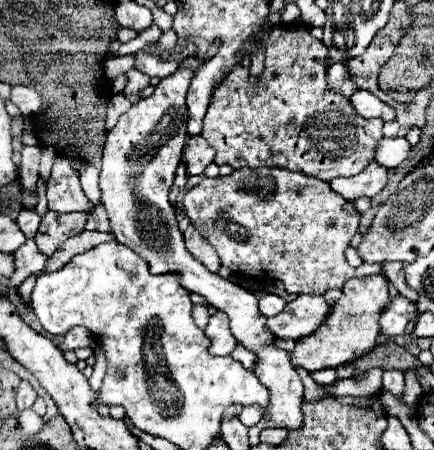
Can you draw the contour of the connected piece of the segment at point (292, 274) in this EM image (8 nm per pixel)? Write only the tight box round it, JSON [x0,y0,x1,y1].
[184,168,382,296]

